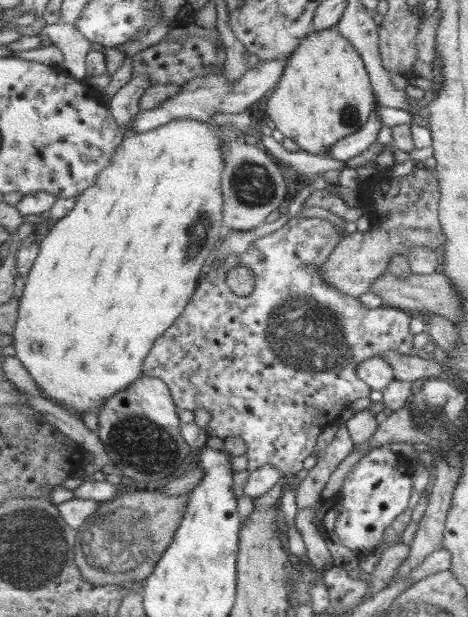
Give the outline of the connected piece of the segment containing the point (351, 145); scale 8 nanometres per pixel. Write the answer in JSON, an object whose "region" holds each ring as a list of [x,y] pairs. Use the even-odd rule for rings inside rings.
{"region":[[[377,108],[372,110],[367,122],[359,130],[336,140],[326,150],[331,158],[346,161],[349,158],[353,158],[353,156],[361,154],[369,144],[373,144],[380,128],[377,115],[375,115],[374,111],[377,111]]]}

